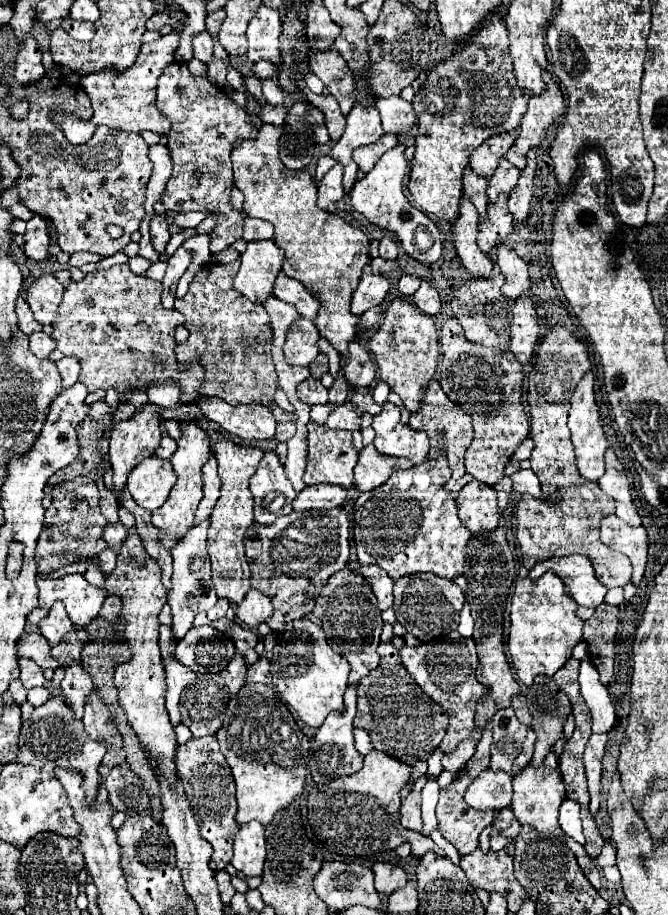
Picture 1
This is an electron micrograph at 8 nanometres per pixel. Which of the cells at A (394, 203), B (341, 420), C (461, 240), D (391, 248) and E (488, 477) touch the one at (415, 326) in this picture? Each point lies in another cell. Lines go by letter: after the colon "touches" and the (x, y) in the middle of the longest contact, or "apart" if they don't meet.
A: apart
B: apart
C: apart
D: apart
E: touches (439, 354)

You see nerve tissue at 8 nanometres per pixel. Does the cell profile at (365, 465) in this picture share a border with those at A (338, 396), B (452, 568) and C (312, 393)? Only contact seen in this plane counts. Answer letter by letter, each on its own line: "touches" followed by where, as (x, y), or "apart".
A: apart
B: touches (387, 479)
C: apart

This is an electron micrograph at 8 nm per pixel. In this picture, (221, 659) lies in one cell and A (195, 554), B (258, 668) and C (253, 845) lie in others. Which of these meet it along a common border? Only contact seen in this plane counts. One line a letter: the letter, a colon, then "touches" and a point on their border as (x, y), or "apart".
A: touches (185, 633)
B: apart
C: apart

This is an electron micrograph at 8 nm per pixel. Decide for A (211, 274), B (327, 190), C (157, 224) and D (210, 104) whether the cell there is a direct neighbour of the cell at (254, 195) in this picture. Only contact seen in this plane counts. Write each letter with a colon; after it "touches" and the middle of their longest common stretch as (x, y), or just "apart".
A: apart
B: touches (317, 198)
C: apart
D: touches (232, 166)

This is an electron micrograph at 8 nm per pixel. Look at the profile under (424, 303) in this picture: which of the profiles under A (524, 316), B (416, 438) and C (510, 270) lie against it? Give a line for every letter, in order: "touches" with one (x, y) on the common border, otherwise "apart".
A: apart
B: apart
C: apart

